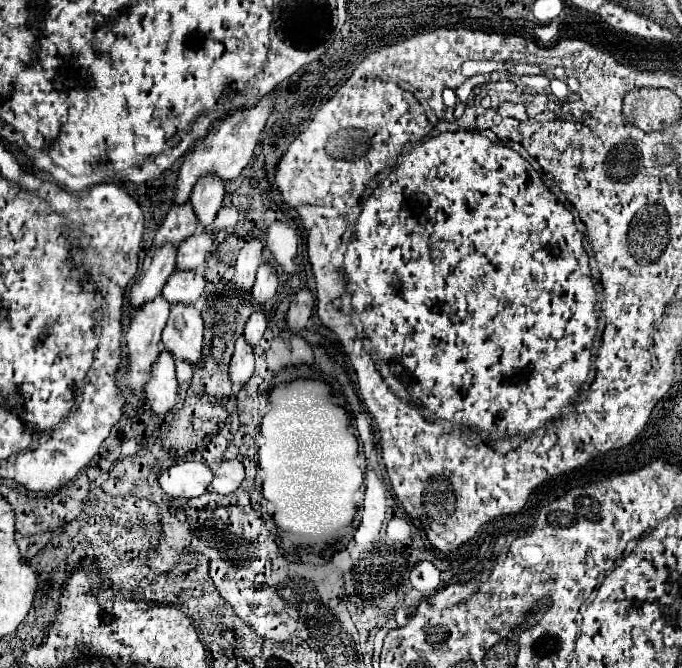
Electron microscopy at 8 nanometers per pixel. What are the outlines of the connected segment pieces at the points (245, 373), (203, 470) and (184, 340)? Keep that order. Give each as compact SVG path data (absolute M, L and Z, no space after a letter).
M243 336L237 338L235 354L229 364L229 374L231 374L231 382L239 386L243 386L253 374L253 350Z
M179 462L161 474L159 484L171 498L195 498L209 488L211 478L209 466L201 462Z
M175 304L163 328L163 346L181 360L197 364L203 344L203 318L195 306Z

